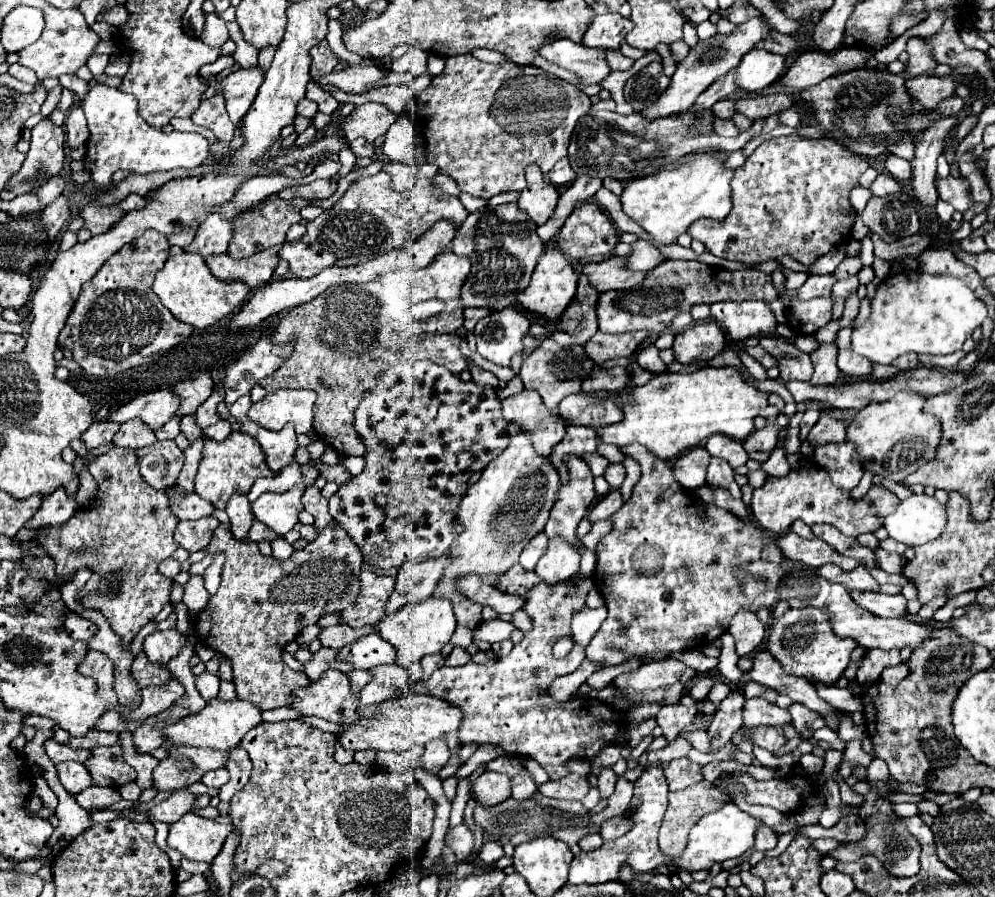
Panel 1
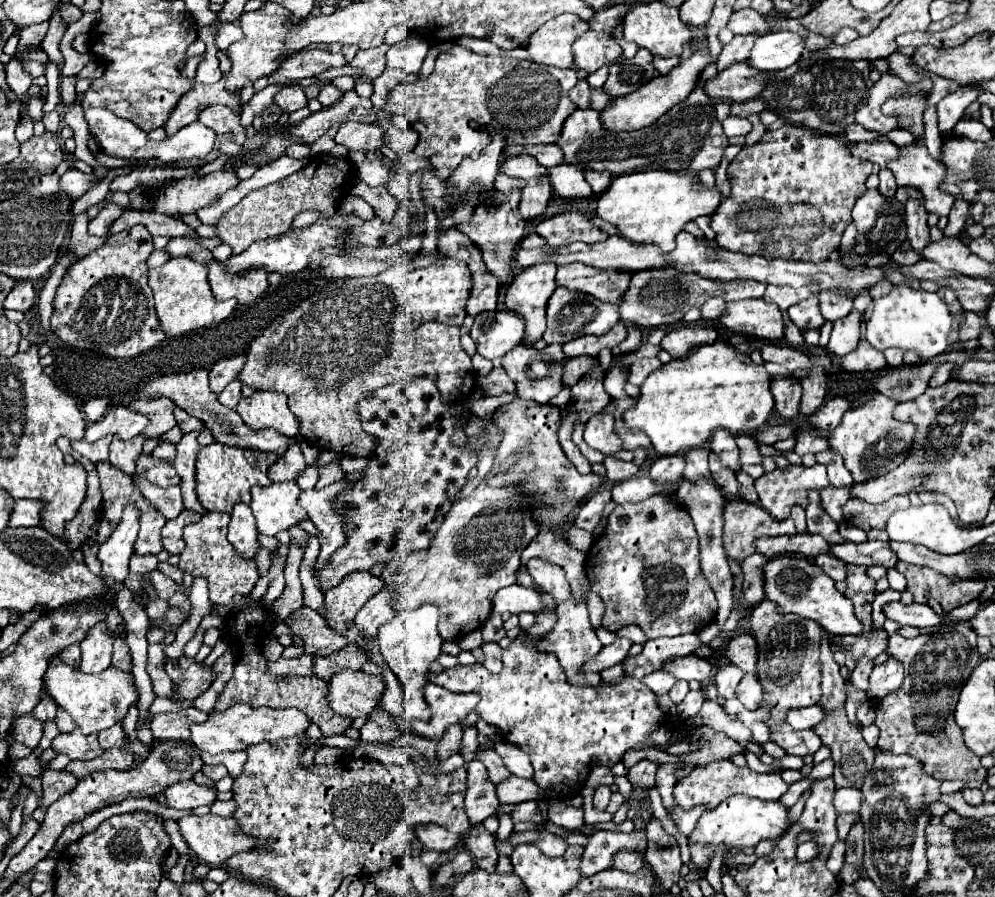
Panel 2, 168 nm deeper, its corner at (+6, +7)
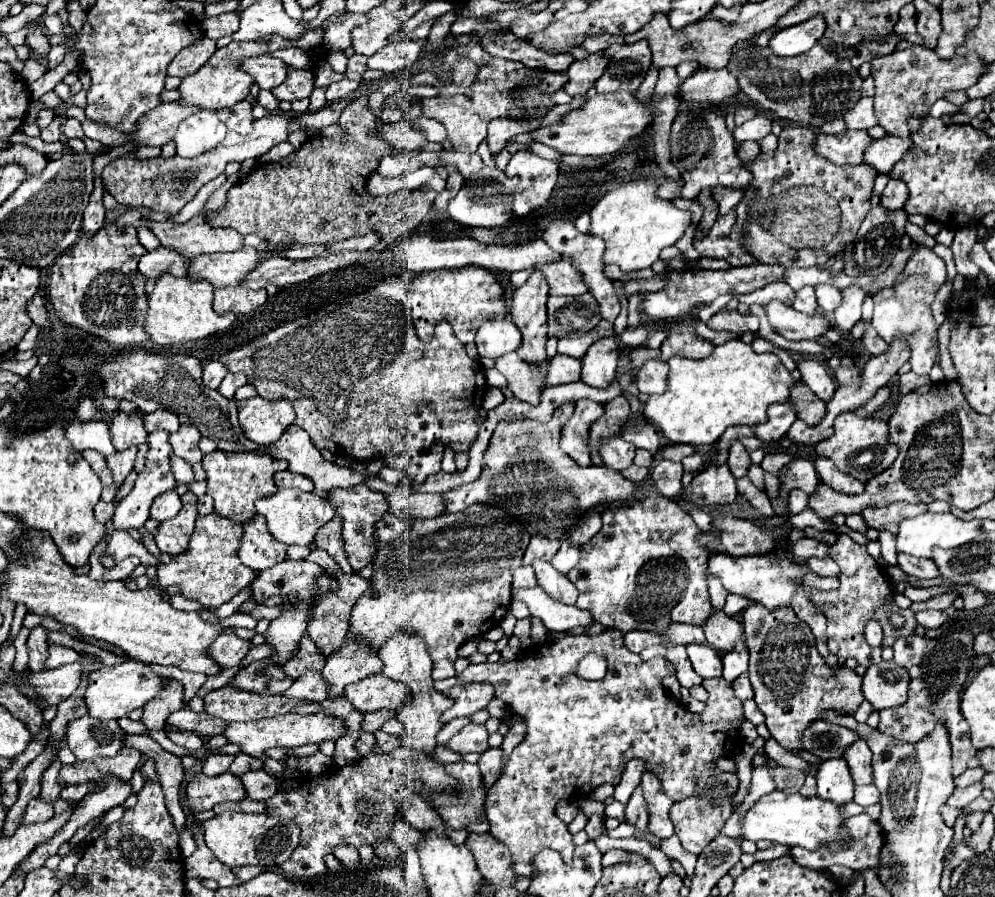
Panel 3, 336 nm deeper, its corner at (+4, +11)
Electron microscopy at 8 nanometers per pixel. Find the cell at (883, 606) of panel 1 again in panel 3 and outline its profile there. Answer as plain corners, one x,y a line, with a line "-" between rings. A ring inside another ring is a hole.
922,610
922,612
916,612
914,614
918,624
922,628
942,628
942,624
946,622
946,614
940,612
940,610

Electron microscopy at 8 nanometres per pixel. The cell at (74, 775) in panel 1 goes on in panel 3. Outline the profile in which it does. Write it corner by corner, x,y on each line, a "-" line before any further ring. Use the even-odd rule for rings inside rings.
36,798
36,800
30,800
26,812
24,812
24,818
22,822
24,824
30,824
30,822
44,822
44,820
50,820
54,816
54,802
46,802
42,798

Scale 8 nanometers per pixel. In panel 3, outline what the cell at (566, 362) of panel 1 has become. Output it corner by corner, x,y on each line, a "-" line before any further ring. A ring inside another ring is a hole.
508,352
496,360
496,370
508,380
508,388
518,400
538,404
546,388
546,366
522,360
516,352

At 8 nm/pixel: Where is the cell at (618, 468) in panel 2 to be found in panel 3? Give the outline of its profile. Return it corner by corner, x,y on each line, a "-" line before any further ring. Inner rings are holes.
632,464
632,466
628,466
628,468
624,468
622,472
620,472
624,478
628,478
628,480
632,480
632,482
640,482
640,480
644,480
646,476
648,476
648,468
640,468
640,466
636,466
636,464

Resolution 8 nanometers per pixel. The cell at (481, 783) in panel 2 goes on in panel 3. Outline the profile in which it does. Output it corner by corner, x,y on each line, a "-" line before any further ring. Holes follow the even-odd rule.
488,748
486,752
480,754
480,774
482,774
482,782
486,788
490,788
498,776
500,776
500,758
502,758
502,750
500,748

